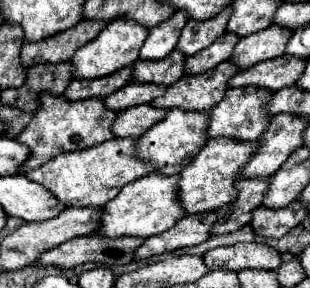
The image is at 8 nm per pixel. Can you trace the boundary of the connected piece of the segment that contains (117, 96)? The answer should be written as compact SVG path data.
M126 85L122 89L118 89L116 93L108 95L104 99L106 107L112 111L124 111L142 103L152 103L156 97L160 97L160 93L164 93L166 87L162 85Z

